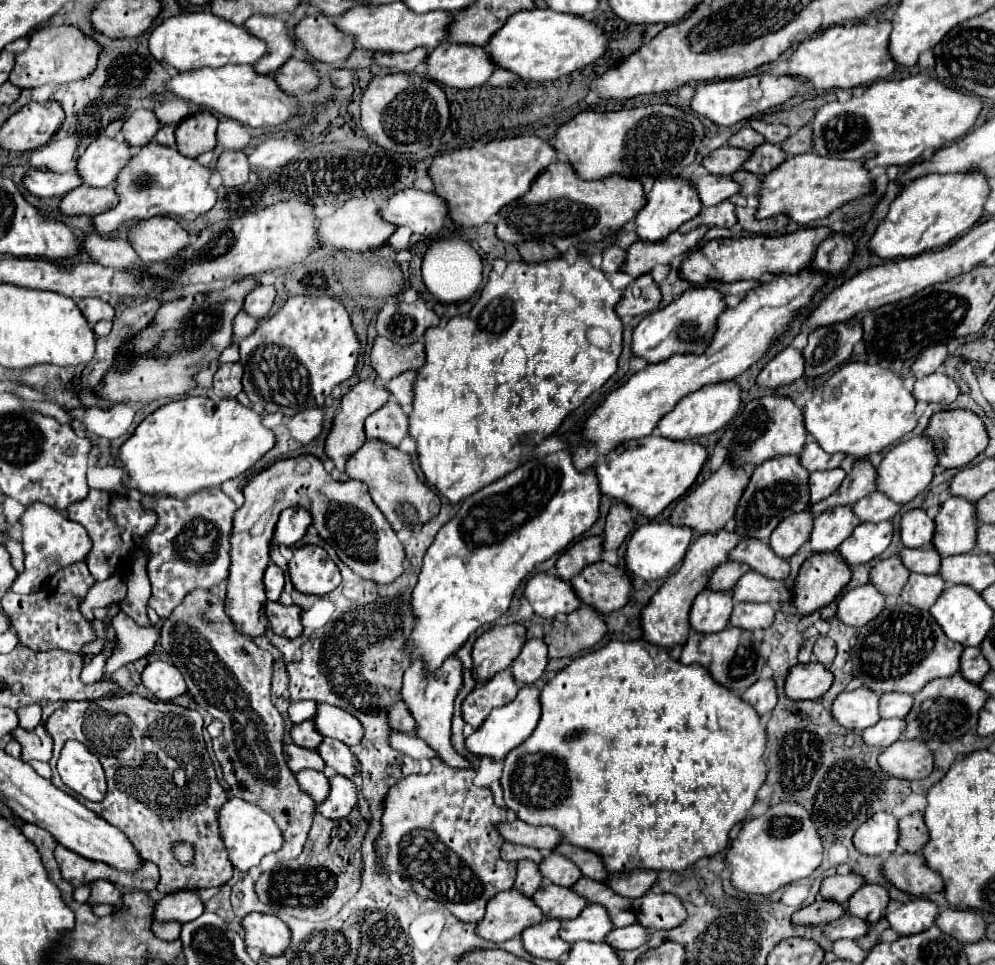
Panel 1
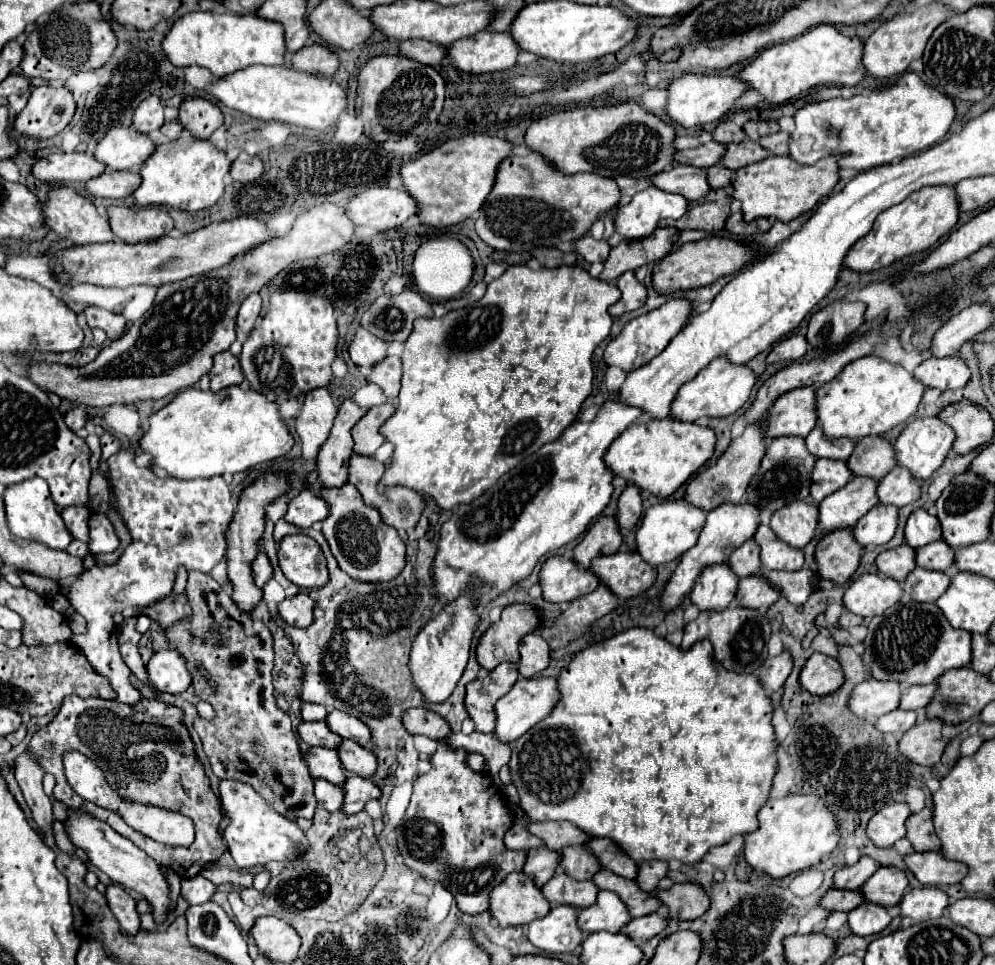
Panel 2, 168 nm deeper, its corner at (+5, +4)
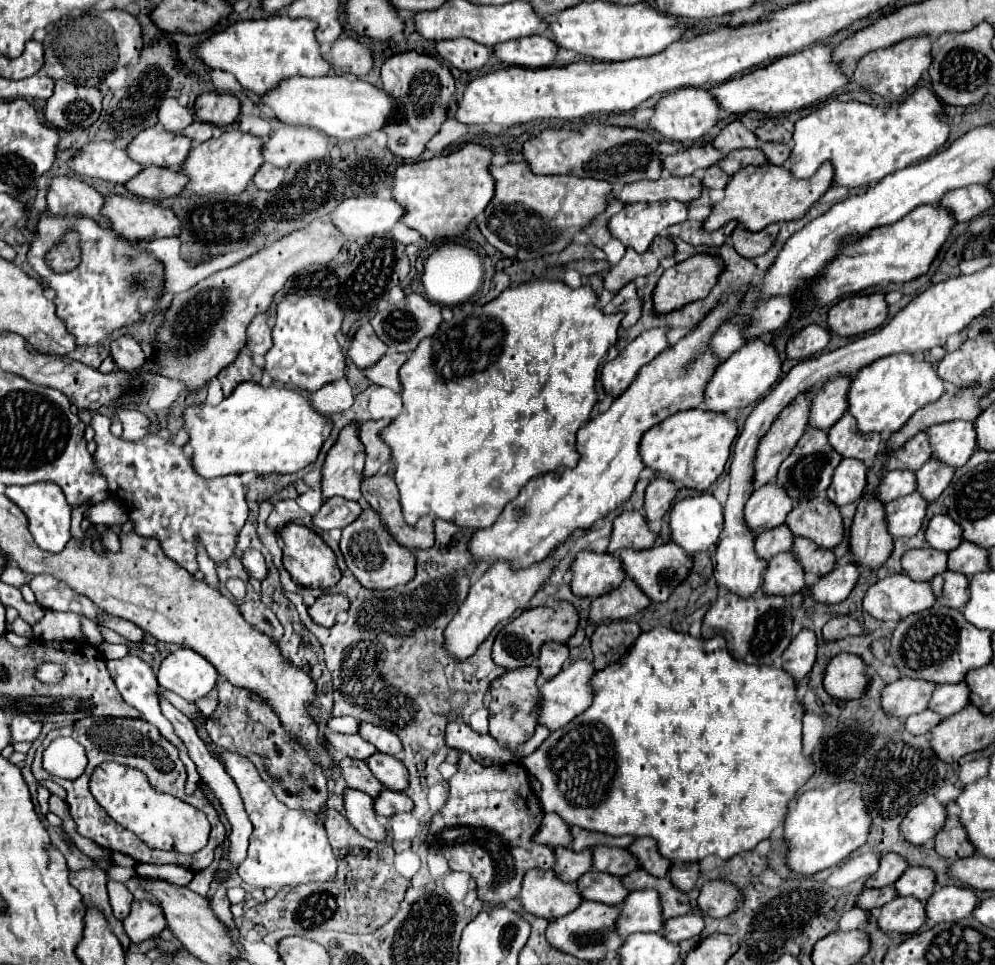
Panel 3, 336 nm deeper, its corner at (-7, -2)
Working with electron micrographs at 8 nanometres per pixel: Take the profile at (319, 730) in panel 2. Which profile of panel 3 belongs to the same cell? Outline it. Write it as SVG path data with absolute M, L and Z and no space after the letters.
M329 734L327 736L327 742L343 752L345 756L349 758L355 758L355 760L367 760L371 754L377 752L377 748L373 748L369 742L365 742L359 734Z

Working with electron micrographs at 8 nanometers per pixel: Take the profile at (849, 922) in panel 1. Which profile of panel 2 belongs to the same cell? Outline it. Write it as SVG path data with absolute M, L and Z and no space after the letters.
M865 902L865 904L861 904L849 912L847 922L849 922L849 928L853 934L871 936L871 934L885 930L887 924L891 922L891 916L887 914L887 910L883 906Z

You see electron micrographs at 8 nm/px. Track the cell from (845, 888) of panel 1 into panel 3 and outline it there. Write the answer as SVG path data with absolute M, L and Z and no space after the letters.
M883 854L881 856L881 866L879 870L867 880L867 888L883 888L889 884L895 884L897 878L901 878L901 874L907 870L907 862L905 858L901 858L901 854Z

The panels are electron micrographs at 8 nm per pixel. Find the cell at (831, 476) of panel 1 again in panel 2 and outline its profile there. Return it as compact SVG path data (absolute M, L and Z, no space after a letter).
M819 458L811 472L811 496L821 502L825 496L843 488L851 480L851 472L843 460Z

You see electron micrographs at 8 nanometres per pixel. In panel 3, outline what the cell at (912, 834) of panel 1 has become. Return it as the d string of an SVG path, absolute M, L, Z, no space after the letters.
M949 816L943 830L935 836L935 850L939 856L949 858L951 862L975 854L973 844L969 842L965 828L961 826L957 816Z

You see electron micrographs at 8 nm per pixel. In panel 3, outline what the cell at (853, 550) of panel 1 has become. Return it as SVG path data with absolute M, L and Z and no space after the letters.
M917 492L889 502L889 506L885 506L885 512L891 536L915 536L923 524L927 506L929 504L925 498L921 498Z

